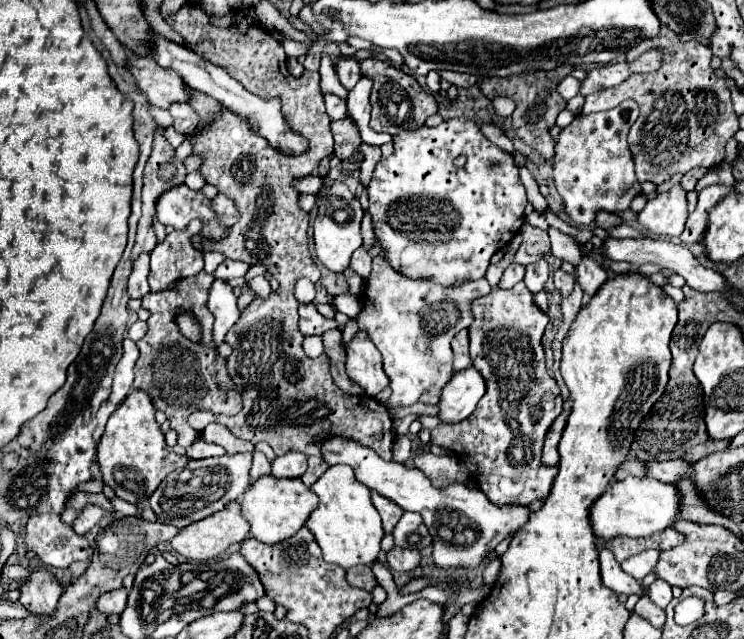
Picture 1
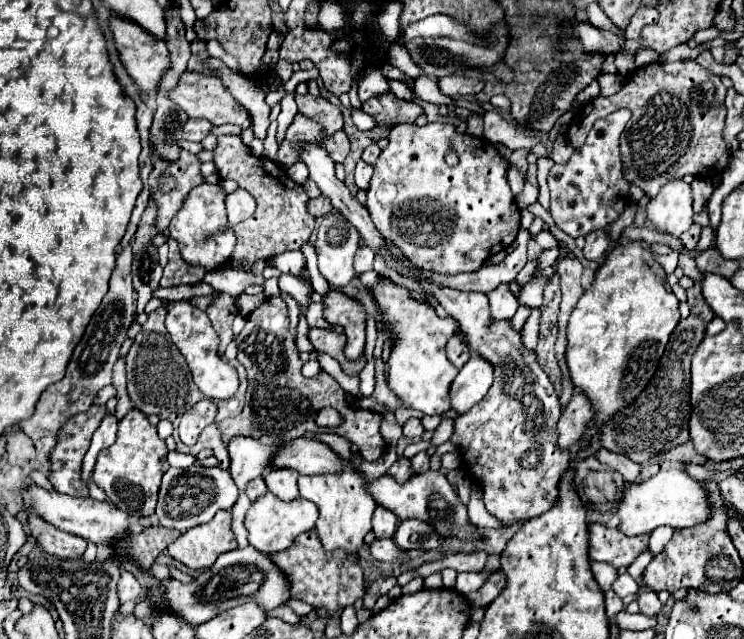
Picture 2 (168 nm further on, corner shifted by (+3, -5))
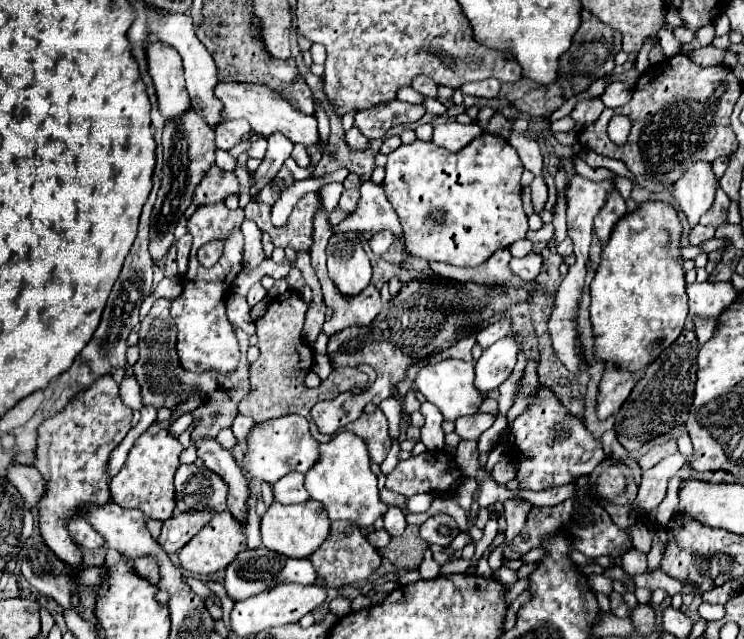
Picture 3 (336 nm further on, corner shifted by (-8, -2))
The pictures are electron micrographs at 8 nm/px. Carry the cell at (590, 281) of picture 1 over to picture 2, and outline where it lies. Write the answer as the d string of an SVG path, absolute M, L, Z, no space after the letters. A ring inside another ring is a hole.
M592 230L588 236L586 236L586 246L584 246L584 258L590 258L590 260L600 260L604 256L604 252L608 250L610 246L610 238L608 238L608 230Z

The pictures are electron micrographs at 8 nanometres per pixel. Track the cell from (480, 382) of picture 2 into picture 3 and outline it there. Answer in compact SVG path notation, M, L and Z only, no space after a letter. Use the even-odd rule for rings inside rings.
M503 337L483 351L475 361L475 387L481 395L497 389L511 375L517 363L517 345L511 337Z

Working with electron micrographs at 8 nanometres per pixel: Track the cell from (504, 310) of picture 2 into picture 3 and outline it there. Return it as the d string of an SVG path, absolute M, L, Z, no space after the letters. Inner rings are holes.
M503 317L503 319L499 319L497 323L491 323L491 325L487 325L485 329L481 329L481 331L477 333L477 343L479 343L483 349L487 349L489 345L493 345L495 341L507 337L509 333L511 333L511 317Z

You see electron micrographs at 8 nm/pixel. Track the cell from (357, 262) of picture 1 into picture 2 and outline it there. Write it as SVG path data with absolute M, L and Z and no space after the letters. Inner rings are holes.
M364 246L364 248L358 248L356 258L354 258L354 270L356 270L358 274L362 274L362 272L366 272L366 270L372 270L372 262L374 262L372 250L368 250L366 246Z

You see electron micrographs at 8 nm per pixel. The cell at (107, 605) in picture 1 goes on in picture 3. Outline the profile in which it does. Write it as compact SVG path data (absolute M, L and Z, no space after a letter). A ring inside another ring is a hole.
M137 559L137 561L133 561L133 571L141 577L141 579L145 579L145 581L149 581L149 583L159 583L157 579L159 579L159 573L157 573L157 563L155 563L155 559Z

